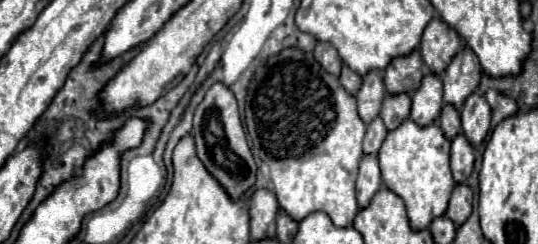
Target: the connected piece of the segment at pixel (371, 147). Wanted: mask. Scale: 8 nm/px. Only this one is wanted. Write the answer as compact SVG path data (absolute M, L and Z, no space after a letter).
M375 118L369 126L367 126L367 134L365 134L365 140L363 140L363 154L371 154L375 156L383 144L387 136L387 128L383 124L381 118Z

